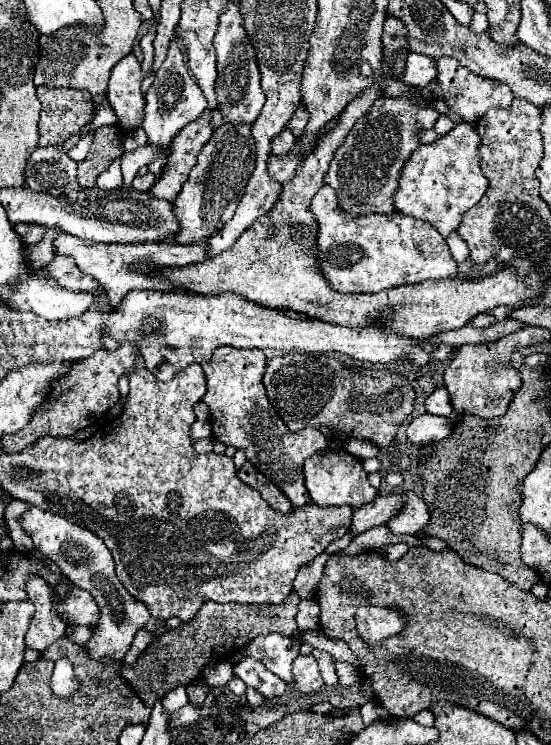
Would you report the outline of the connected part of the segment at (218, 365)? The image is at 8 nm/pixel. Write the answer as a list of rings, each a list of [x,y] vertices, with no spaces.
[[[218,347],[212,353],[212,359],[202,365],[208,391],[202,401],[210,407],[210,423],[214,439],[234,445],[246,451],[248,461],[252,461],[268,479],[276,479],[274,483],[286,493],[292,501],[292,507],[312,503],[302,475],[302,463],[306,457],[318,453],[328,445],[326,437],[316,429],[306,429],[298,433],[290,433],[274,407],[266,397],[266,387],[262,383],[266,371],[266,355],[264,351],[252,349],[236,349],[236,347]]]

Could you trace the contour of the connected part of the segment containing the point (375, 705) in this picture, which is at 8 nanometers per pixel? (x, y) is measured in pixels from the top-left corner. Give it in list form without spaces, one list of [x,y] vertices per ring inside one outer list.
[[[376,699],[366,701],[366,703],[360,707],[360,713],[362,713],[364,725],[370,725],[372,721],[376,721],[376,719],[380,719],[380,717],[386,717],[386,709],[380,707],[380,703],[378,703]]]

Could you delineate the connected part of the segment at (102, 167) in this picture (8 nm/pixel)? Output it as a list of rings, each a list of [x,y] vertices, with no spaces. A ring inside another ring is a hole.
[[[110,125],[96,129],[92,147],[84,161],[78,163],[78,177],[82,187],[94,187],[96,177],[110,167],[110,163],[124,153],[124,147],[116,143],[116,127]]]

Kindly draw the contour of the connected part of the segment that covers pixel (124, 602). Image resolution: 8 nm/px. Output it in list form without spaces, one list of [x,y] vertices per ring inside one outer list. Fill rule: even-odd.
[[[30,507],[20,517],[20,525],[22,525],[24,533],[32,537],[34,547],[38,547],[50,561],[54,561],[60,567],[62,575],[66,575],[76,587],[90,591],[92,597],[96,599],[102,617],[100,617],[98,627],[94,629],[92,641],[86,645],[90,651],[90,657],[92,659],[100,659],[100,657],[124,659],[136,631],[142,629],[150,621],[152,615],[144,603],[140,603],[138,599],[128,595],[128,591],[116,577],[112,555],[110,555],[108,547],[102,543],[102,539],[84,527],[78,527],[58,515],[50,515],[46,511],[34,509],[34,507]]]

